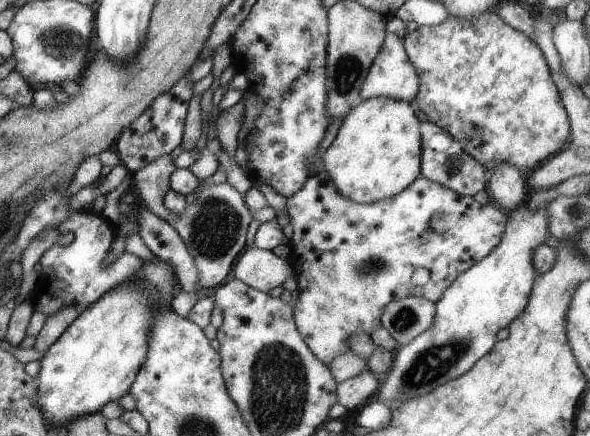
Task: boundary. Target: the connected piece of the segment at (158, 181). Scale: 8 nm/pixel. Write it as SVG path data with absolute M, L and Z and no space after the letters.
M169 153L153 157L143 168L132 173L133 185L129 195L143 204L147 210L157 215L162 221L175 222L178 215L169 212L163 206L162 200L165 193L170 189L170 174L176 168Z

